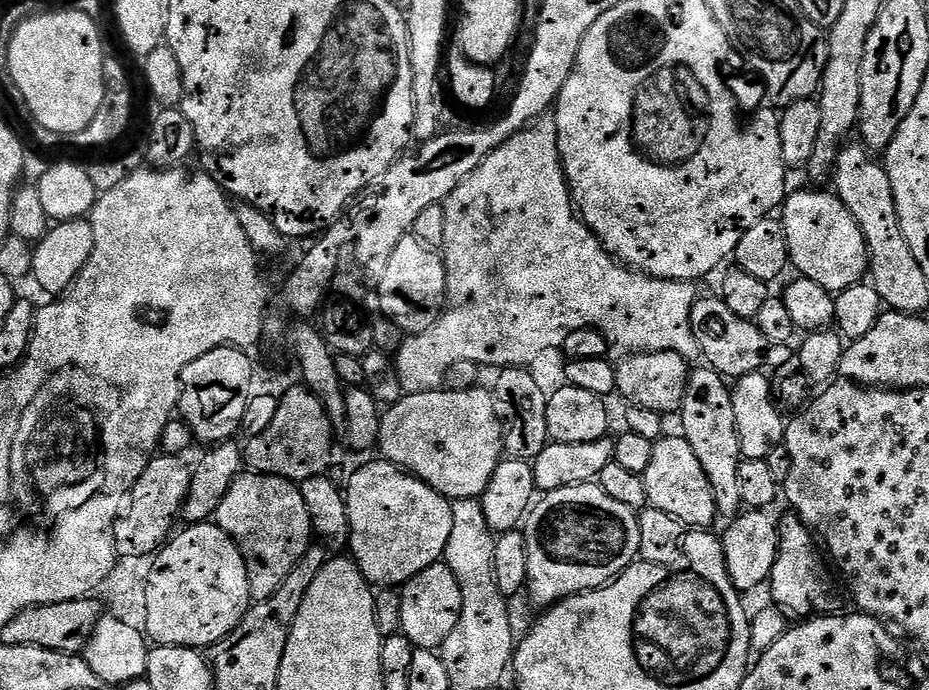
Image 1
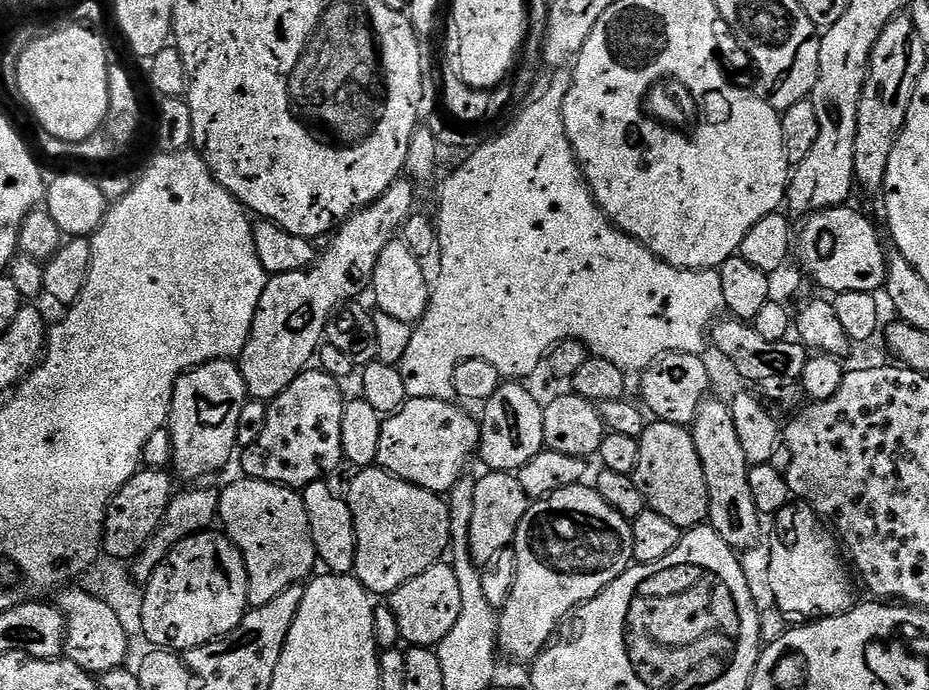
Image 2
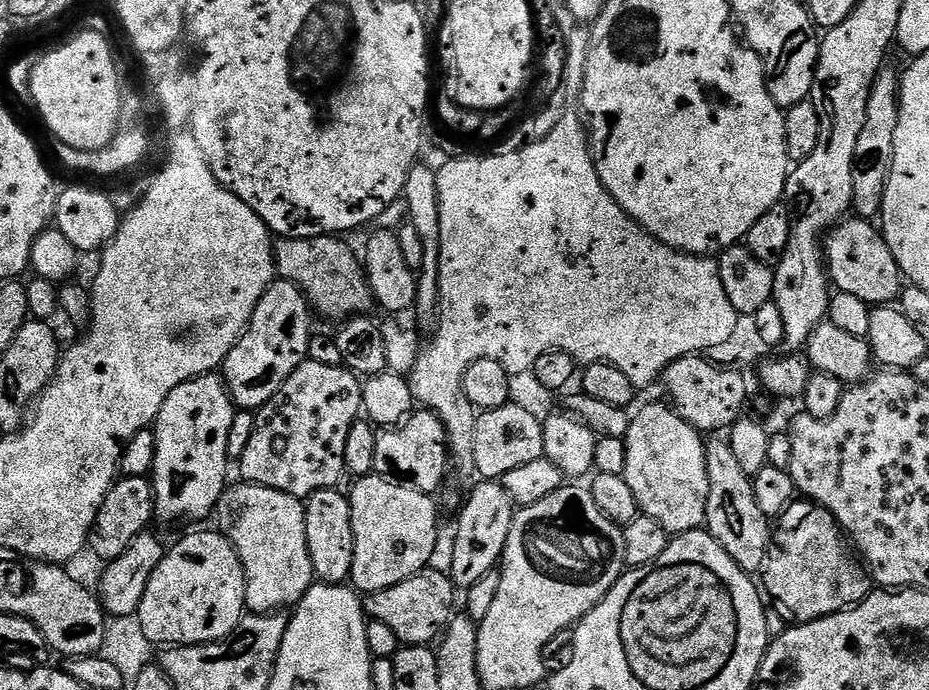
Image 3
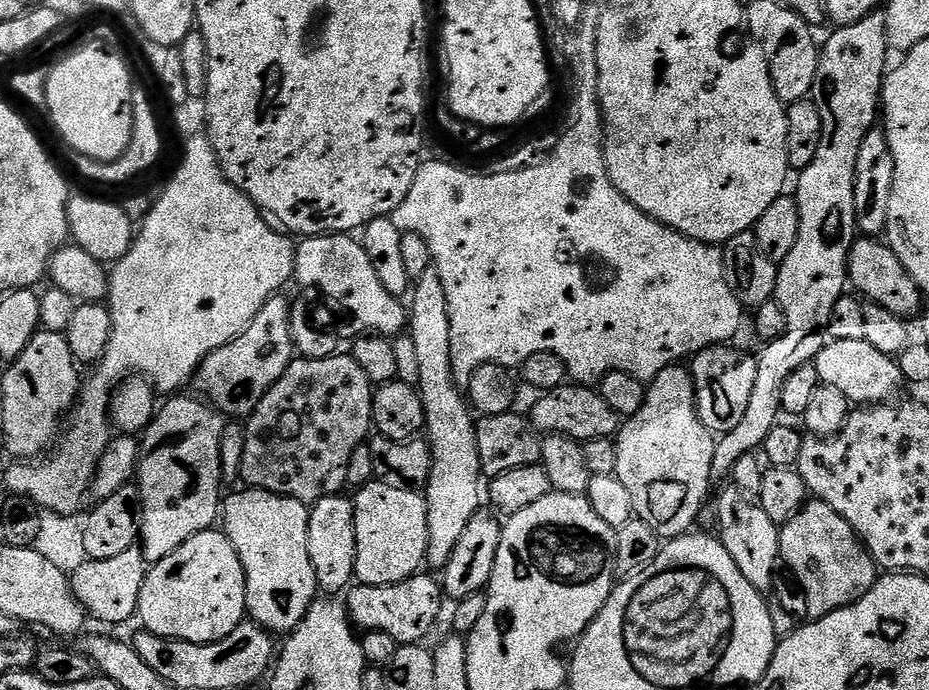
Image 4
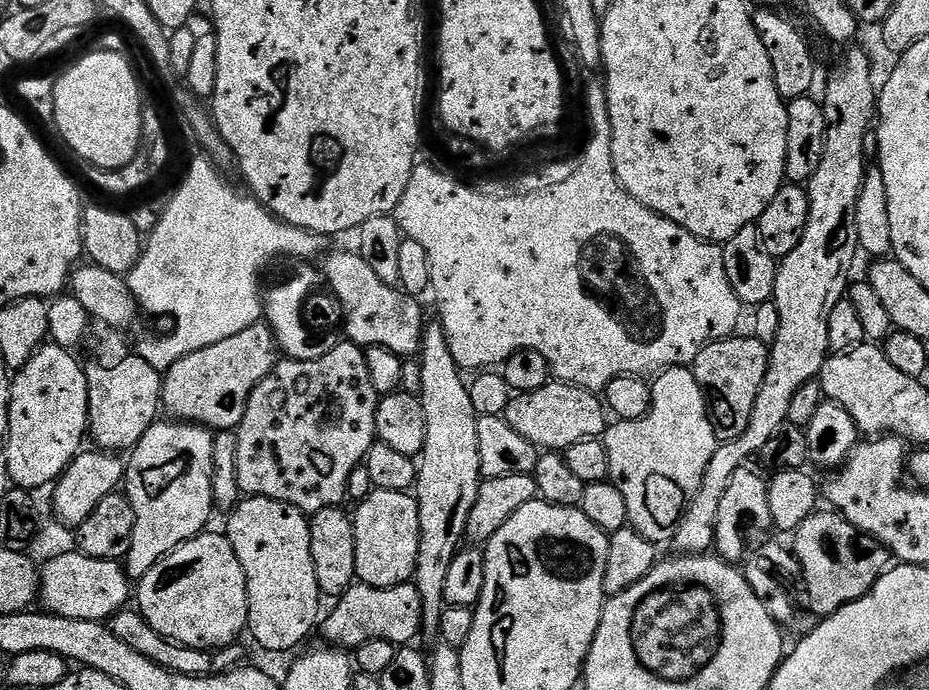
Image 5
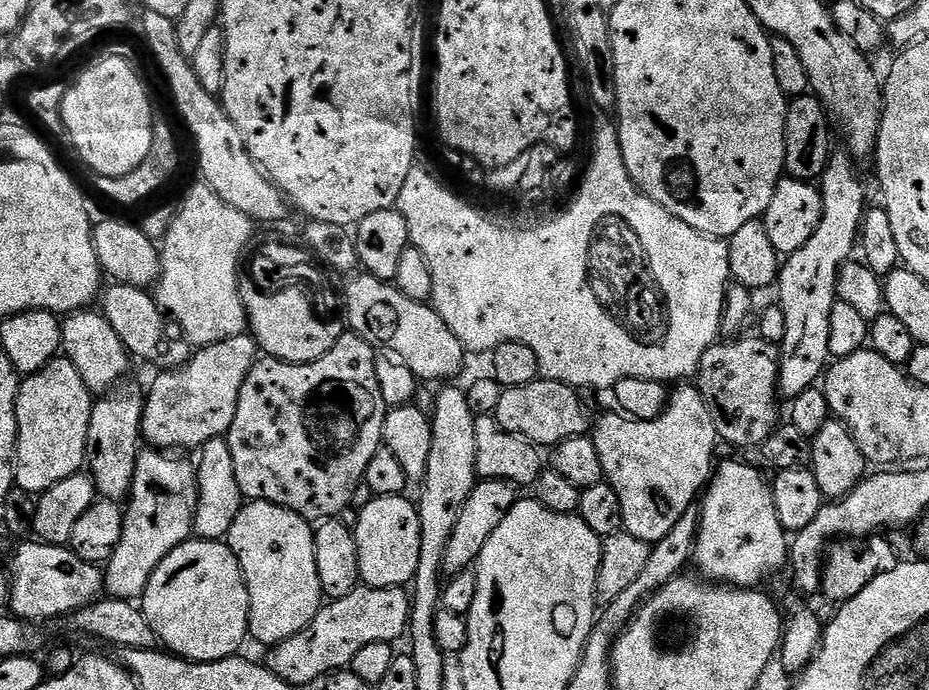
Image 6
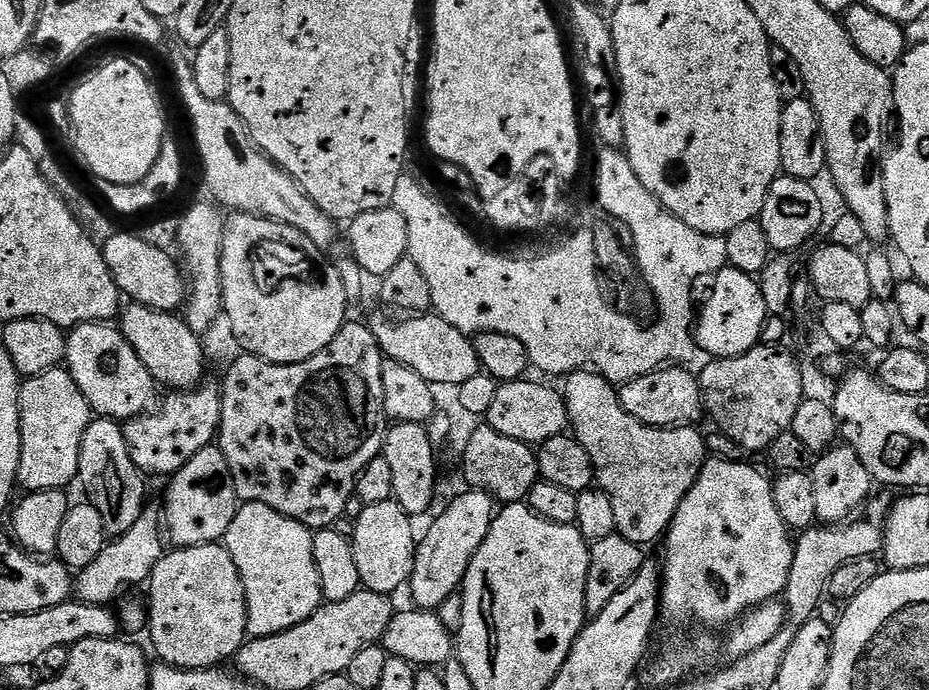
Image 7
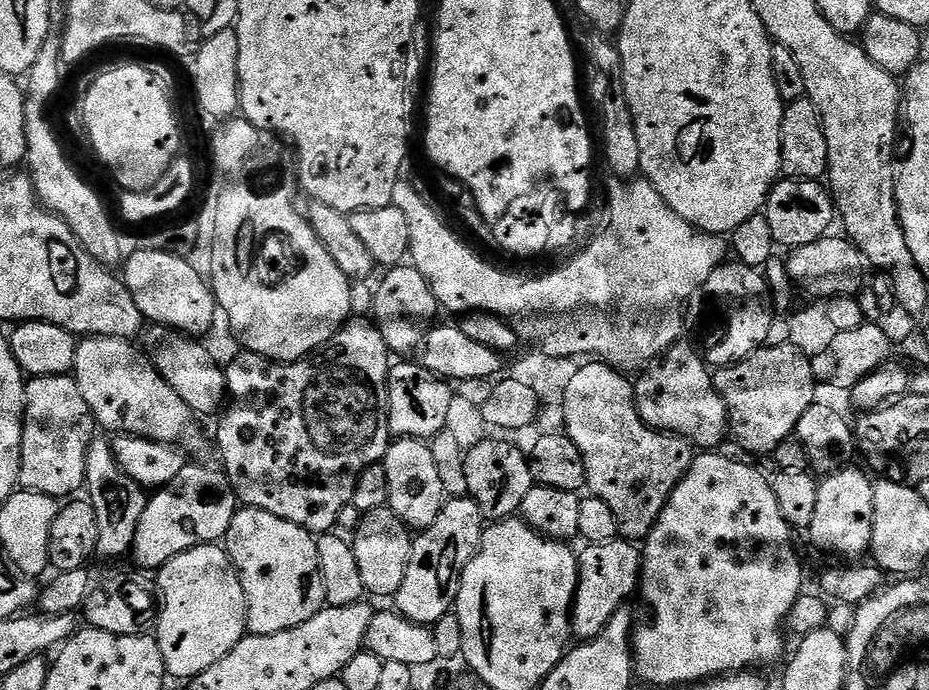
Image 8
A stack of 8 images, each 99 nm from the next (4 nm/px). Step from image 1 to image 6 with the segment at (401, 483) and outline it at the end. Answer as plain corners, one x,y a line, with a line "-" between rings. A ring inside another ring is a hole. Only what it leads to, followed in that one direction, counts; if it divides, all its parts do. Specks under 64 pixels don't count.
407,495
373,496
371,502
358,512
354,531
358,546
358,570
361,581
370,588
404,588
416,579
420,553
421,509
407,500

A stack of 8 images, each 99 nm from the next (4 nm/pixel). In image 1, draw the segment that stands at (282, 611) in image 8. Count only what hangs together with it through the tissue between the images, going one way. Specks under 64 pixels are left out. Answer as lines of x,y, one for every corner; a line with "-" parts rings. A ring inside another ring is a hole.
245,471
230,486
230,490
226,490
226,498
222,498
222,506
218,506
214,520
240,547
240,553
244,555
246,562
246,574
250,578
250,594
256,602
275,596
282,582
286,582
286,574
290,574
290,570
298,566
314,540
312,519
306,502
302,502
299,487
291,480
283,480
277,476
260,476
256,472

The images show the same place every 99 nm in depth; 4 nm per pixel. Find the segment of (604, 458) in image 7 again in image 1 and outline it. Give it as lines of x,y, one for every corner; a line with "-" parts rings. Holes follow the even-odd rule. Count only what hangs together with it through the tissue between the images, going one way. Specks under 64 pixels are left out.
665,434
653,443
650,466
646,466
643,478
649,505
678,518
681,524
696,530
708,530
718,520
710,478
706,478
702,462
698,462
694,450
690,450
690,442
683,435

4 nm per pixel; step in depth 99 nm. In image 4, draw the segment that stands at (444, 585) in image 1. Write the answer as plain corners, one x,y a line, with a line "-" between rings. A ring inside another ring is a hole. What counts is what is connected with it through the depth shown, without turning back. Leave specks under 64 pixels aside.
417,574
397,584
386,586
357,583
347,593
349,596
348,600
346,599
346,607
349,620
364,632
390,634
390,638
394,638
397,645
427,641
428,631
435,626
436,619
440,616
442,584
437,577
435,580
432,576
424,575

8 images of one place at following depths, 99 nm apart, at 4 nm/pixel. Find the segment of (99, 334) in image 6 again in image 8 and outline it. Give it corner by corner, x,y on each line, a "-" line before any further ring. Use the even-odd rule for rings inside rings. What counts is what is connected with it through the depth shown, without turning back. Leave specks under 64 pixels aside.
89,336
77,343
72,372
78,390
82,390
82,398
86,398
90,406
92,417
101,429
109,428
112,434
144,436
160,444
183,446
189,453
198,451
197,417
190,406
174,394
162,374
158,374
151,359
136,346
130,340
105,336

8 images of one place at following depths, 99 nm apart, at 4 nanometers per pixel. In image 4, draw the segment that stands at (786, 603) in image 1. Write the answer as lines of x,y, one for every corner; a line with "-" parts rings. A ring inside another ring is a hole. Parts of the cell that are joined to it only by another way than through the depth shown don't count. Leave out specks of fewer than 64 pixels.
809,499
780,529
780,559
804,591
809,621
821,620
862,599
876,585
878,566
860,536
826,502

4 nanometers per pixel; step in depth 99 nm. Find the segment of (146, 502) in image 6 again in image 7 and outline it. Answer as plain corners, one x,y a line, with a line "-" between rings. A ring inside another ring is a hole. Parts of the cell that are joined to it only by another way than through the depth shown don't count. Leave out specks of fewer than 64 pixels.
145,507
138,522
126,530
124,536
115,537
104,545
102,554
90,562
90,566
79,569
74,576
74,596
83,604
111,605
111,600
119,601
127,588
147,585
154,566
166,554
166,536
162,531
162,512
159,507

